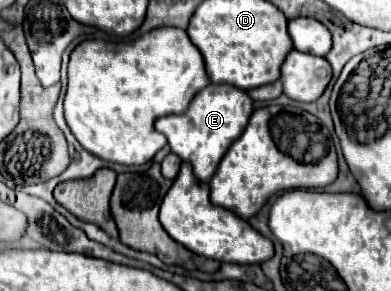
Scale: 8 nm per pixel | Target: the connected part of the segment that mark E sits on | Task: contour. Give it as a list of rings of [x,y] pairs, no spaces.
[[[211,83],[193,97],[185,113],[159,117],[155,121],[155,129],[167,137],[169,147],[175,155],[193,165],[195,177],[199,177],[199,181],[209,181],[219,161],[227,153],[229,145],[235,139],[239,139],[239,135],[245,131],[251,113],[253,113],[253,101],[245,91],[231,85]]]

